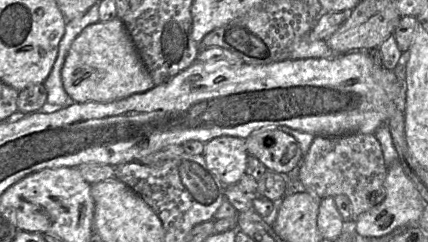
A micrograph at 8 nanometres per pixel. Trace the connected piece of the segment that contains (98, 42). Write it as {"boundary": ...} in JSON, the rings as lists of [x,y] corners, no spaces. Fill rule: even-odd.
{"boundary":[[[116,17],[90,24],[73,40],[62,67],[62,82],[73,102],[112,102],[152,89],[155,84],[123,23]]]}

